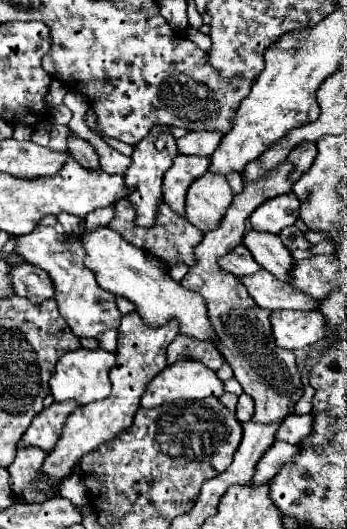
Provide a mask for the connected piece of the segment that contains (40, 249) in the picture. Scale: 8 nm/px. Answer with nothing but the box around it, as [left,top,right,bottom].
[16,227,122,339]

